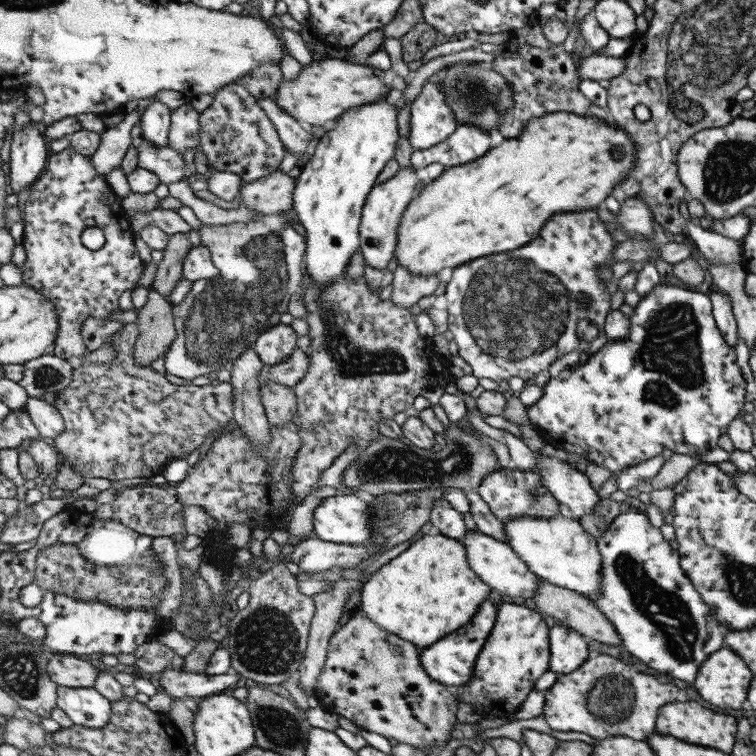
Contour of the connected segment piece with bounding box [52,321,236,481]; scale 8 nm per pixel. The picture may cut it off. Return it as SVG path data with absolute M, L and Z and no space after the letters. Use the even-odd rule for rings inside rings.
M136 321L134 323L125 323L123 326L114 334L110 336L110 342L116 344L118 353L116 357L110 363L93 363L89 361L83 365L80 365L73 369L73 382L67 385L67 388L61 389L57 396L55 396L54 404L60 409L61 414L64 416L66 422L66 429L57 438L52 440L52 443L59 454L62 454L65 458L65 462L70 467L74 468L77 473L80 473L84 477L91 478L108 478L109 480L123 480L123 478L151 478L151 476L157 476L162 474L168 462L183 458L186 459L191 452L195 452L197 448L203 446L203 442L207 440L207 436L223 426L227 426L231 420L234 419L234 408L236 407L236 394L234 393L234 386L231 380L221 382L221 380L212 381L206 385L196 386L191 383L185 385L173 384L167 380L167 376L153 370L151 365L139 365L136 360L136 344L137 339L140 338L140 324Z

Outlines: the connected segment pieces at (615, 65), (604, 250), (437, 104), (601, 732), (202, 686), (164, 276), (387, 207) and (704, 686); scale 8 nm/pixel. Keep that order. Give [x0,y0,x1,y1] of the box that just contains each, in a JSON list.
[[578,55,624,88],[446,208,617,382],[408,79,460,150],[544,653,677,741],[160,668,243,699],[153,233,193,300],[360,166,419,269],[691,646,755,709]]

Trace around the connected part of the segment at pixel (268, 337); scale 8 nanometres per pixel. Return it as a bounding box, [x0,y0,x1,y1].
[253,323,299,365]

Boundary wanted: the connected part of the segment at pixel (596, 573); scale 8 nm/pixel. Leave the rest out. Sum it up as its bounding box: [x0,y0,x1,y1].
[504,513,601,601]

